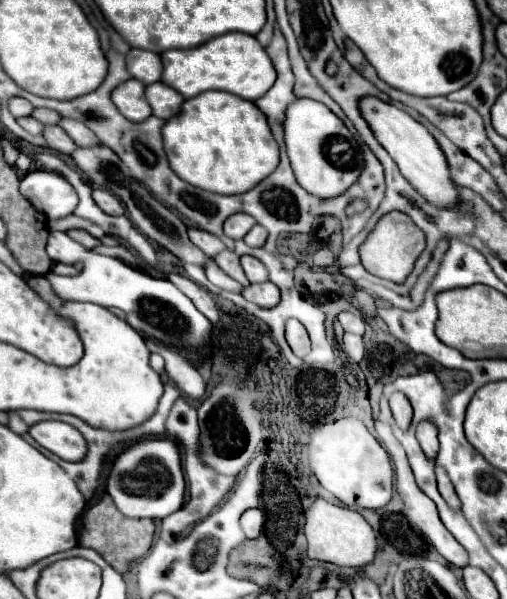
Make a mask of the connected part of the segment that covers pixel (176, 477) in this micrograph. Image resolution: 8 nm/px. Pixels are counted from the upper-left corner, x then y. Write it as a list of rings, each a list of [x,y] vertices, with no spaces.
[[[148,439],[126,449],[112,467],[112,473],[106,483],[106,491],[114,499],[116,507],[126,517],[150,517],[164,519],[172,511],[178,511],[184,503],[184,473],[178,465],[180,453],[172,439]]]

